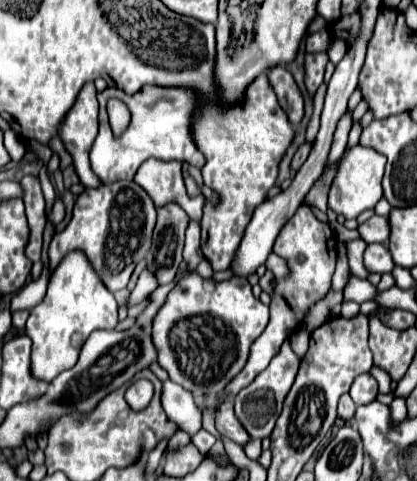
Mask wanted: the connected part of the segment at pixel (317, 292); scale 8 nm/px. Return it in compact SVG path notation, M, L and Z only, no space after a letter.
M302 205L298 209L298 213L284 225L282 233L278 235L278 241L274 243L274 253L278 253L280 257L286 259L286 263L290 267L290 275L286 279L278 279L274 299L270 305L270 323L264 329L264 333L254 341L246 367L230 381L230 385L226 385L226 389L222 393L218 393L218 405L232 401L240 393L240 389L250 385L254 381L254 377L268 367L270 359L278 353L280 345L284 343L286 331L290 327L294 327L298 321L302 321L306 309L312 303L316 303L318 299L322 299L330 289L330 281L334 275L334 263L336 263L336 237L332 233L332 229L326 223L322 223L310 207Z

